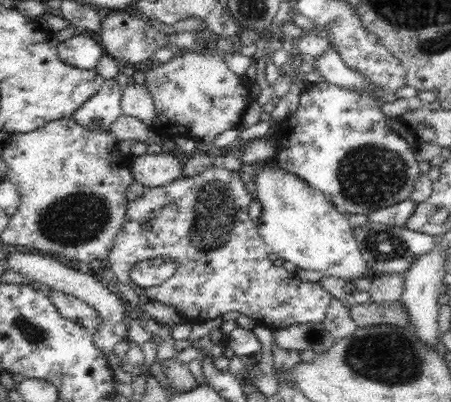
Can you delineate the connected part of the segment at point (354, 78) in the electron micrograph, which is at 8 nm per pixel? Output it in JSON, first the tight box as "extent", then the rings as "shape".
{"extent":[314,49,376,96],"shape":[[[330,49],[314,59],[314,68],[322,75],[324,81],[368,96],[371,96],[368,93],[370,90],[376,90],[368,78],[364,78],[362,74],[357,74],[357,70],[346,66],[336,50]]]}

